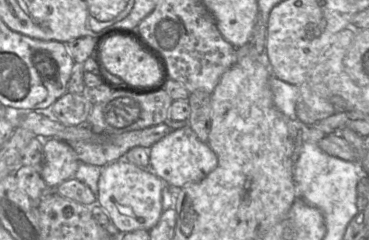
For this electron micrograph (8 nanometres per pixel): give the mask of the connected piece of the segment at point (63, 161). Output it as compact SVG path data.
M44 139L44 164L41 176L51 189L75 176L81 163L74 149L58 139Z

